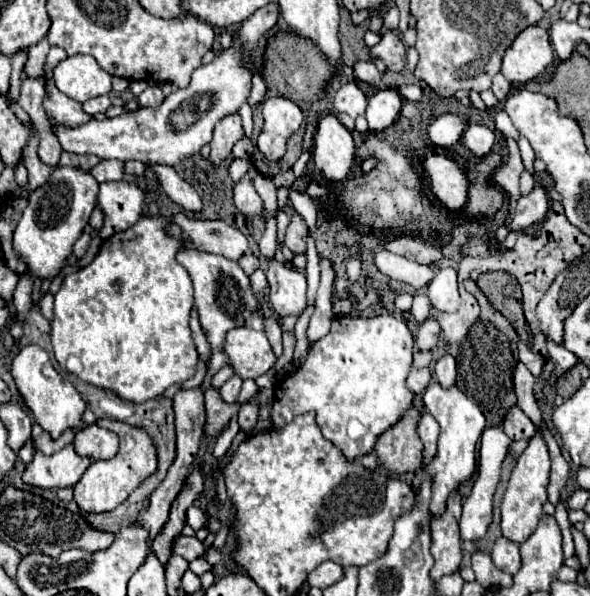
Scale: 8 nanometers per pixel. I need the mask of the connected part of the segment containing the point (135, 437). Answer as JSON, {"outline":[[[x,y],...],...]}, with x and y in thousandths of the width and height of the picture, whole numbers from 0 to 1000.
{"outline":[[[163,703],[163,713],[186,720],[203,733],[203,757],[186,773],[159,773],[146,787],[142,800],[125,814],[125,841],[146,861],[176,861],[197,854],[247,800],[254,800],[264,790],[268,780],[258,737],[247,730],[247,723],[197,703]]]}

